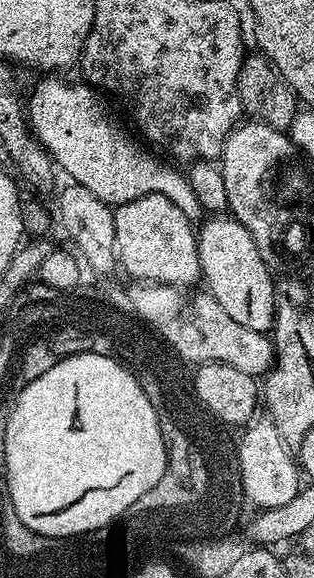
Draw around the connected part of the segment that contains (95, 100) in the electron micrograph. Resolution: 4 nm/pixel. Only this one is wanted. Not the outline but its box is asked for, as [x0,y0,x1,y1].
[27,76,203,222]

